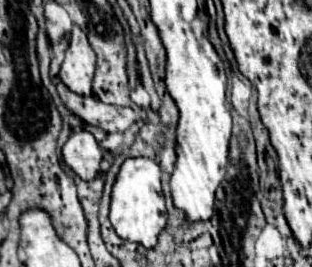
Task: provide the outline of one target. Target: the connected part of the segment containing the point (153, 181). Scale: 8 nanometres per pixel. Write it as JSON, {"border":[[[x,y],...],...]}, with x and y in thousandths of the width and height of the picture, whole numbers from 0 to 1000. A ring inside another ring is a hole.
{"border":[[[407,592],[388,614],[388,637],[369,667],[356,719],[356,839],[369,869],[413,906],[458,914],[465,929],[490,929],[503,914],[510,869],[535,839],[529,742],[516,719],[516,637],[484,592]]]}

